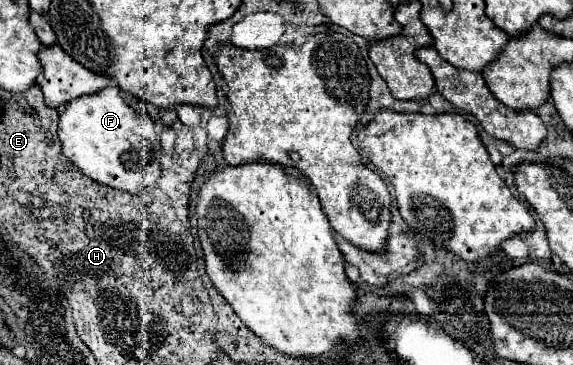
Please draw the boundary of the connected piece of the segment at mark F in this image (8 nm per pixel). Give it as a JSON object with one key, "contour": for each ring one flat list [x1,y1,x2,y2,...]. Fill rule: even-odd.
{"contour":[[104,87,104,91,82,95,64,107,58,119,58,137,62,141,62,153,90,179,128,193,140,191,140,185,156,185,160,177,160,139,150,117,136,113,124,103,118,87]]}

